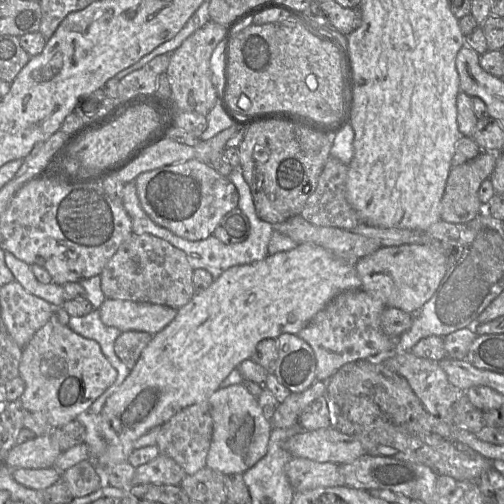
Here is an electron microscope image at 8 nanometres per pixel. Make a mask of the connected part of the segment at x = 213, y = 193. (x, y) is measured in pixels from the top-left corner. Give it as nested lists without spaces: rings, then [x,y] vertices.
[[[198,160],[143,172],[135,182],[141,206],[148,216],[175,235],[191,241],[213,235],[221,219],[238,207],[239,193],[236,186],[210,164]]]

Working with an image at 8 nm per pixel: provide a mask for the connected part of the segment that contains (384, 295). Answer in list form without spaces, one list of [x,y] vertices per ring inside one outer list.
[[[441,242],[431,244],[403,244],[381,247],[360,259],[355,265],[364,291],[379,298],[386,307],[401,309],[406,313],[418,311],[439,288],[447,272],[447,260]]]

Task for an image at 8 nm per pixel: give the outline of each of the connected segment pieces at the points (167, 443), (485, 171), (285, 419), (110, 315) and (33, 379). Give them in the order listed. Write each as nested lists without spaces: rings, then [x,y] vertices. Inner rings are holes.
[[[208,401],[196,403],[180,410],[158,427],[160,427],[160,432],[156,446],[160,455],[166,455],[175,460],[187,475],[193,475],[206,467],[206,457],[213,434],[213,420]]]
[[[482,152],[476,158],[452,167],[441,200],[441,219],[467,224],[486,207],[480,202],[479,188],[495,169],[497,152]]]
[[[316,380],[303,392],[290,393],[290,395],[278,405],[271,418],[272,429],[292,428],[298,424],[299,417],[305,408],[317,398],[326,395],[326,382]]]
[[[105,299],[98,308],[101,321],[121,331],[158,333],[173,321],[177,310],[166,305]]]
[[[53,314],[22,350],[19,376],[25,382],[25,390],[19,401],[27,411],[41,413],[51,428],[55,429],[77,420],[77,416],[87,410],[115,382],[117,375],[98,342],[77,334],[68,325],[62,325]]]

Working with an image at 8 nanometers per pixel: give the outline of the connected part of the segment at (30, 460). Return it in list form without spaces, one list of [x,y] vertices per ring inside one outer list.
[[[50,434],[15,445],[5,458],[5,465],[11,470],[43,469],[53,467],[63,451],[53,443]]]

